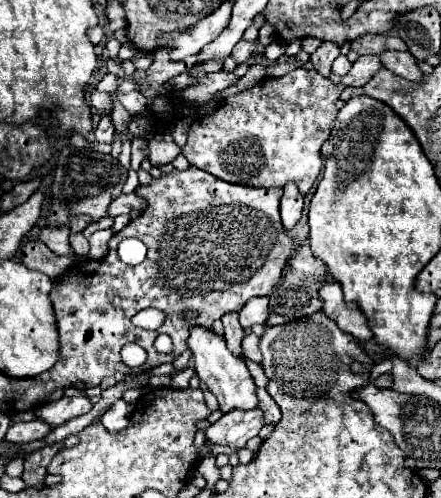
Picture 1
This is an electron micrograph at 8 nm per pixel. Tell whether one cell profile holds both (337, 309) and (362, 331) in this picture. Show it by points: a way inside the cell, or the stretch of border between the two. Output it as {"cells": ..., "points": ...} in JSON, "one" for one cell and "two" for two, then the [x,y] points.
{"cells":"one","points":[[349,322]]}

